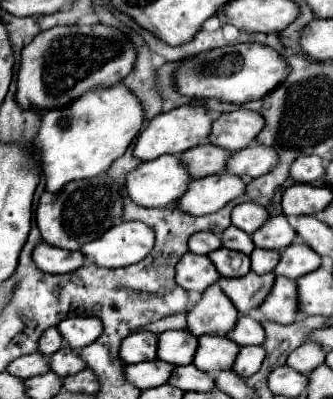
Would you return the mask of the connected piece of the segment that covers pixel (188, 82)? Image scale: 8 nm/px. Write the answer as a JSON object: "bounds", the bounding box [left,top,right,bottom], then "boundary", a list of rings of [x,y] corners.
{"bounds":[177,43,287,103],"boundary":[[[233,43],[185,59],[177,71],[177,87],[179,93],[187,97],[215,97],[229,103],[247,103],[269,95],[285,77],[287,63],[275,49],[261,43]]]}

